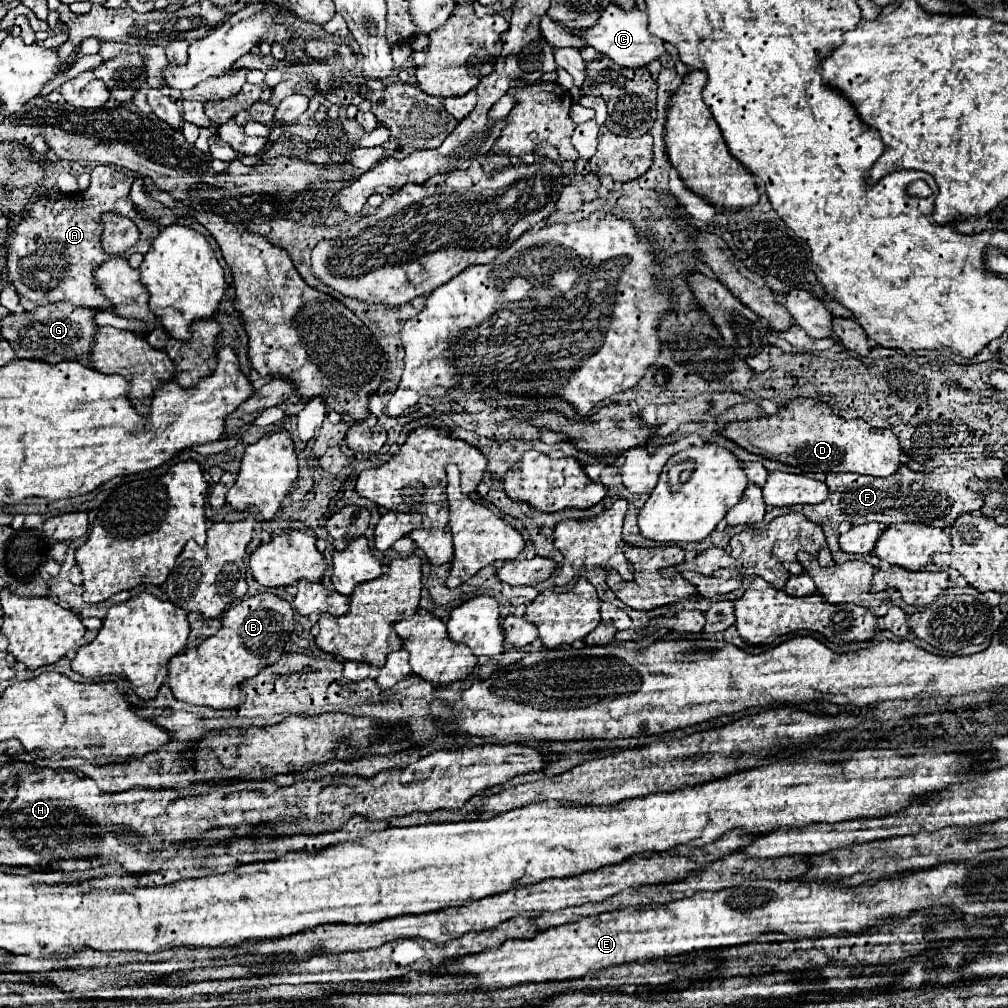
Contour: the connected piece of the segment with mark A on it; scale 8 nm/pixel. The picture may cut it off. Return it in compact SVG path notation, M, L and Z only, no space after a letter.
M97 165L91 171L91 185L87 191L75 195L63 195L61 199L41 197L27 219L23 219L7 237L7 279L15 285L21 307L31 311L41 305L67 301L79 307L111 311L109 299L97 287L95 271L111 255L101 249L99 243L99 213L115 211L131 217L141 231L139 243L127 253L147 253L151 241L157 237L159 227L151 219L141 217L137 207L129 203L129 187L135 179L109 167Z

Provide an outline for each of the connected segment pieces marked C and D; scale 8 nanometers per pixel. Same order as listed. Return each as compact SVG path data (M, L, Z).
M609 5L603 11L597 25L593 25L589 29L583 29L579 33L587 39L587 45L595 47L597 51L611 57L615 63L619 63L623 67L643 67L643 65L655 61L657 57L661 57L665 53L663 41L653 37L647 31L647 13L643 13L639 9L625 11L625 9L617 7L617 5Z
M793 399L785 405L783 411L775 415L765 415L757 419L745 419L745 421L733 421L725 425L721 431L723 437L733 439L737 445L743 449L763 455L767 459L775 459L793 467L799 467L803 473L861 473L861 475L871 475L871 477L889 477L897 473L901 467L901 447L899 439L891 429L875 429L863 419L843 419L835 415L827 405L815 401L815 399Z

